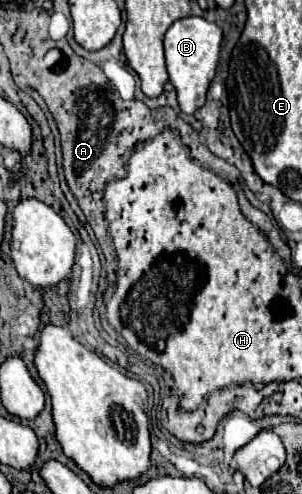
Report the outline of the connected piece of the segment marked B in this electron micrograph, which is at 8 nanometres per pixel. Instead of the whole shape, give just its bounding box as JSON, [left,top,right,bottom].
[165,16,221,114]

